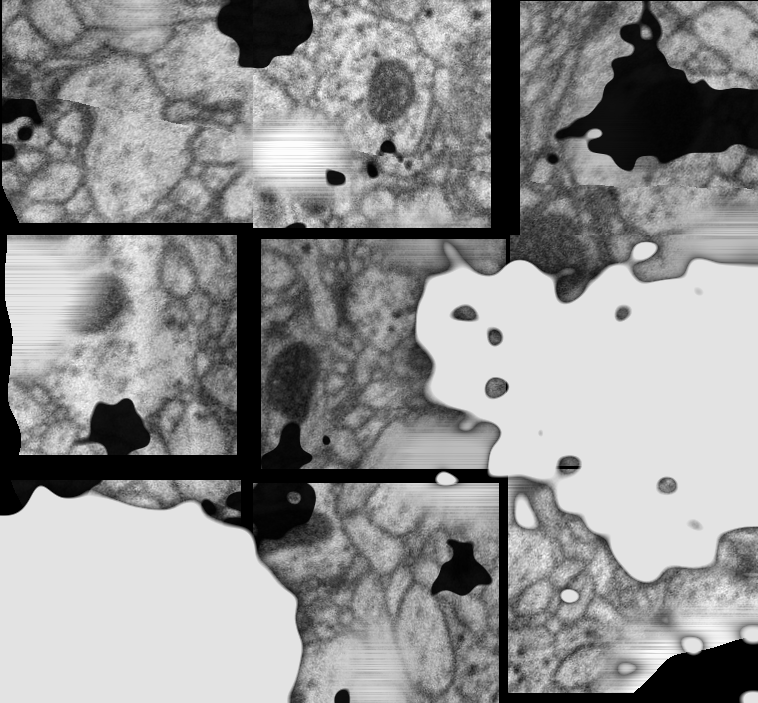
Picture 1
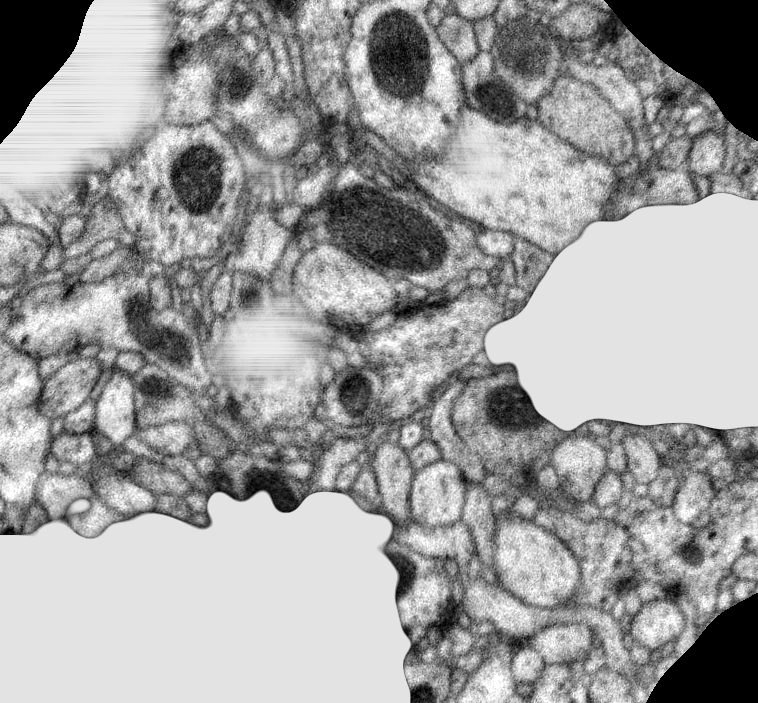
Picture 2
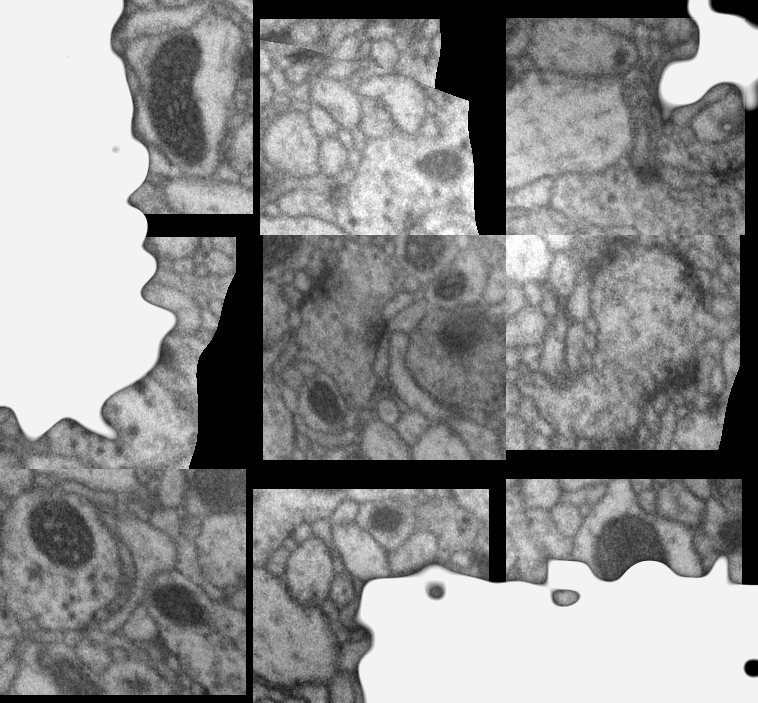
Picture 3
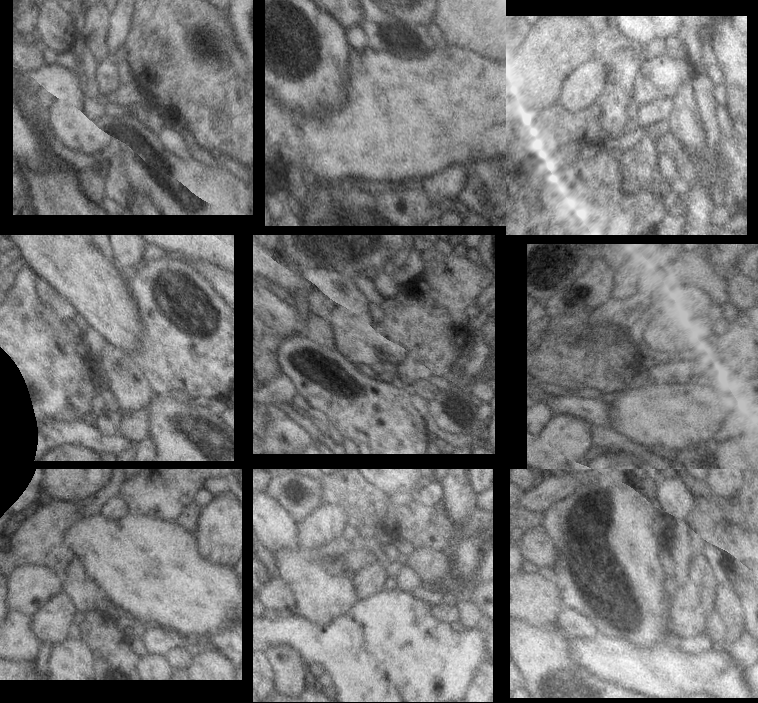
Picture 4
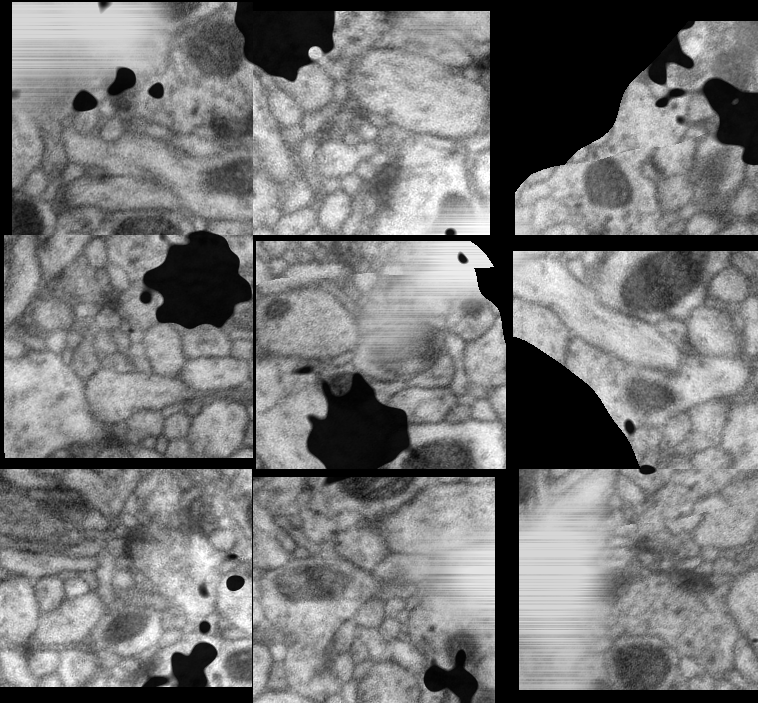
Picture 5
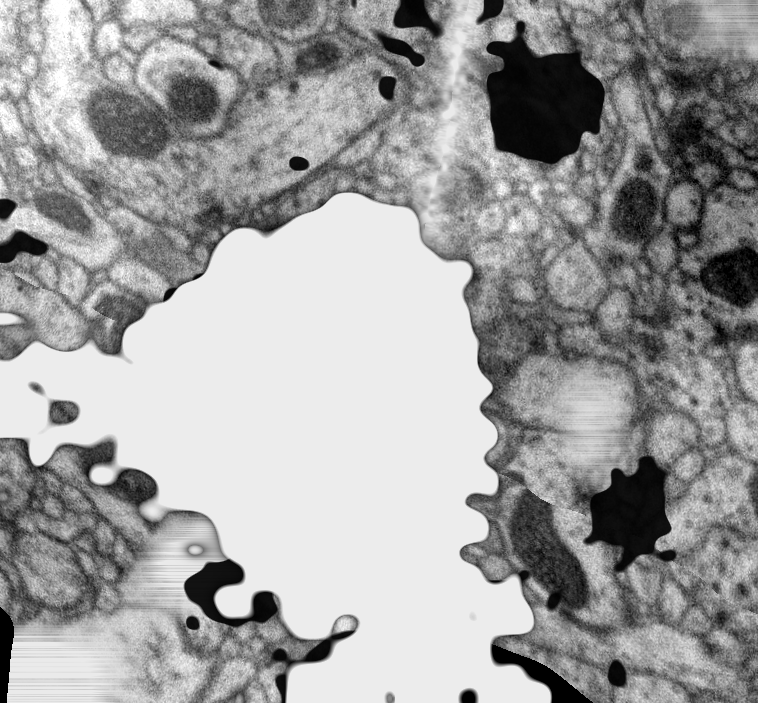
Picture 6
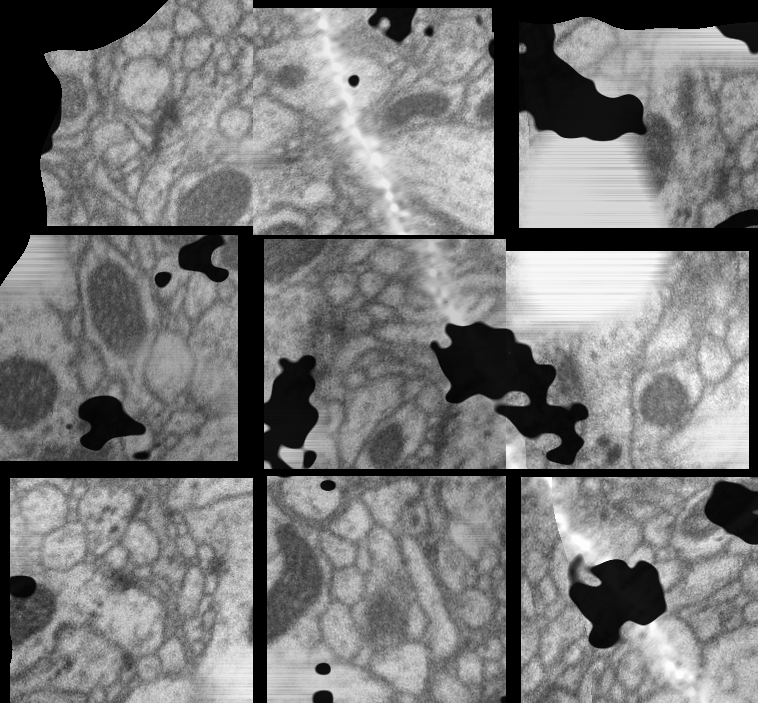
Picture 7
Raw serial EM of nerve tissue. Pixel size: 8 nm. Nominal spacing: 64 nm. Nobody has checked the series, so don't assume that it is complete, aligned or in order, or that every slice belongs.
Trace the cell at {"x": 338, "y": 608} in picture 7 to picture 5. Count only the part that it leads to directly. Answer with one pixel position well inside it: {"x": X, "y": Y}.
{"x": 710, "y": 330}

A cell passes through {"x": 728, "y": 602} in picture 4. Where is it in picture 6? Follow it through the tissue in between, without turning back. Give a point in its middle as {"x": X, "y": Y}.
{"x": 674, "y": 602}

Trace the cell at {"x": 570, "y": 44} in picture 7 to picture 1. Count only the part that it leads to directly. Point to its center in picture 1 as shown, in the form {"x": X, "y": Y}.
{"x": 747, "y": 46}

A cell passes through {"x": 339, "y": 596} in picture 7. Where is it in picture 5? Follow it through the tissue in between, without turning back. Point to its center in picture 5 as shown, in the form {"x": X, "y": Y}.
{"x": 730, "y": 286}

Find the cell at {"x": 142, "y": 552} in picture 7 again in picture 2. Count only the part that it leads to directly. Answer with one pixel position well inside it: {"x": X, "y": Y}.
{"x": 558, "y": 643}

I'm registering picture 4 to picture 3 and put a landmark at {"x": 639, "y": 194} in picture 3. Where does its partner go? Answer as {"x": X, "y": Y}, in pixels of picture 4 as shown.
{"x": 532, "y": 205}

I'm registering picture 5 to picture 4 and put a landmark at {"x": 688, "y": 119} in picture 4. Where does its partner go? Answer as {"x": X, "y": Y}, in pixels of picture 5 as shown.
{"x": 601, "y": 483}

